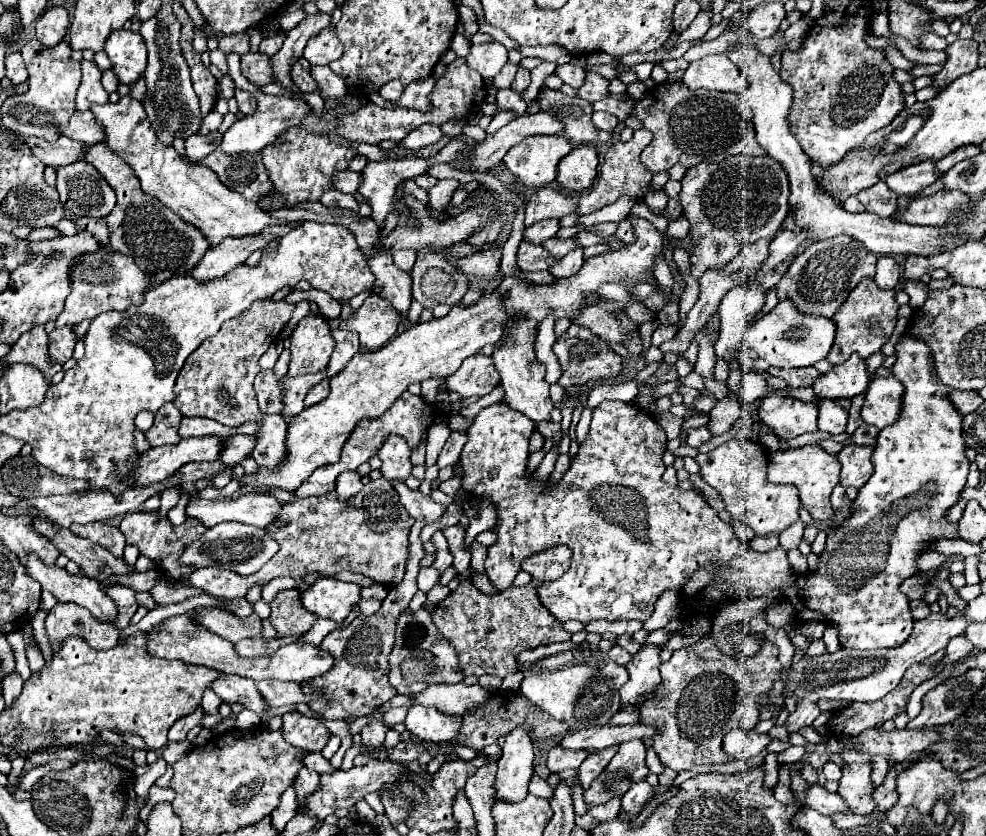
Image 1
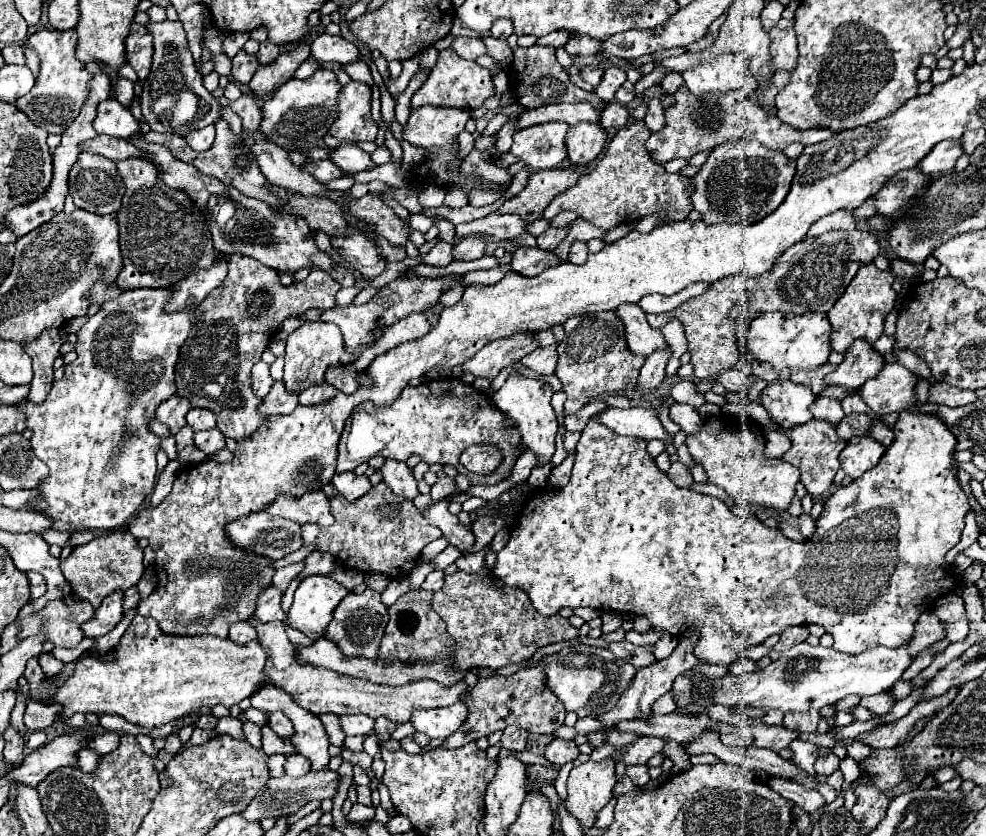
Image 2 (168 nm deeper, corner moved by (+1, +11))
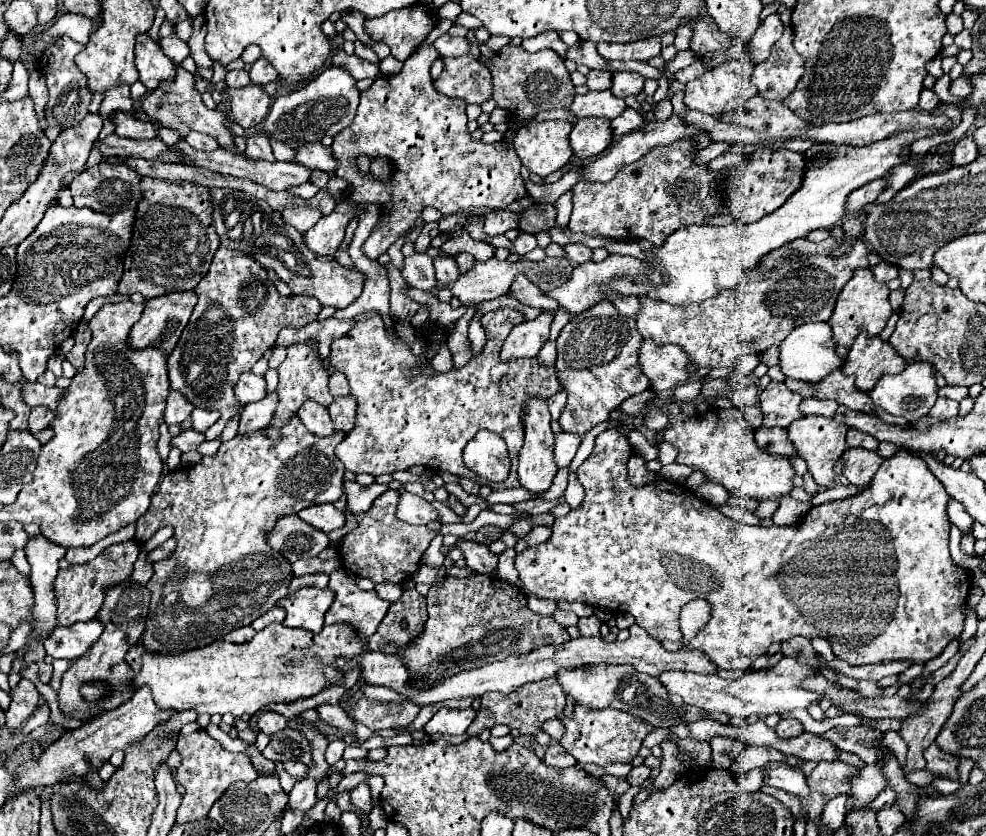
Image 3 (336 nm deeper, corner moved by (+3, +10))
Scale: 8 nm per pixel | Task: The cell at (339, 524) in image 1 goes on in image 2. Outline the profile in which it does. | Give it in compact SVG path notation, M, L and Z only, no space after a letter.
M385 483L373 485L353 503L345 501L341 493L337 493L335 497L329 497L329 505L335 523L331 527L321 527L315 523L301 525L303 547L315 545L319 551L331 553L333 557L337 555L347 567L359 569L363 573L383 573L391 579L407 577L415 567L421 549L442 536L440 529L429 527L413 501L395 497Z

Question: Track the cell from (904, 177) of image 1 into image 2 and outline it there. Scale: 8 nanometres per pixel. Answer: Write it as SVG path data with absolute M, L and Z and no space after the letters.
M941 141L937 143L917 165L917 169L927 177L939 177L953 171L955 161L961 157L959 141Z

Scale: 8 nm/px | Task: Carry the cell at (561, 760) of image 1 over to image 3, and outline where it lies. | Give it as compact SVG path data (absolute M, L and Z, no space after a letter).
M551 744L547 748L543 762L547 766L553 766L553 768L569 768L569 766L575 766L575 758L571 758L559 744Z

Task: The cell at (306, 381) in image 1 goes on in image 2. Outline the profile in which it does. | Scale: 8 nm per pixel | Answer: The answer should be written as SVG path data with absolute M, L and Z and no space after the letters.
M275 381L273 389L269 391L269 397L263 399L261 413L269 415L287 415L299 405L299 393L287 391L283 381Z

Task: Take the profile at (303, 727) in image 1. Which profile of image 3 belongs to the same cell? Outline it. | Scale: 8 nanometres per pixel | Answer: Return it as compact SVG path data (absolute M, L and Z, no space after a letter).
M263 712L259 718L257 718L257 728L263 732L263 734L275 734L279 730L283 730L287 726L287 720L277 714L277 712Z

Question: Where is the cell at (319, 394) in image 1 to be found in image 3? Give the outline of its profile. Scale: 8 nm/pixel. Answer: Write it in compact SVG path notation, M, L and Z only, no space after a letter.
M305 402L303 410L299 410L299 418L305 424L305 428L315 436L333 434L333 422L329 418L329 412L327 412L327 408L319 406L317 402Z

